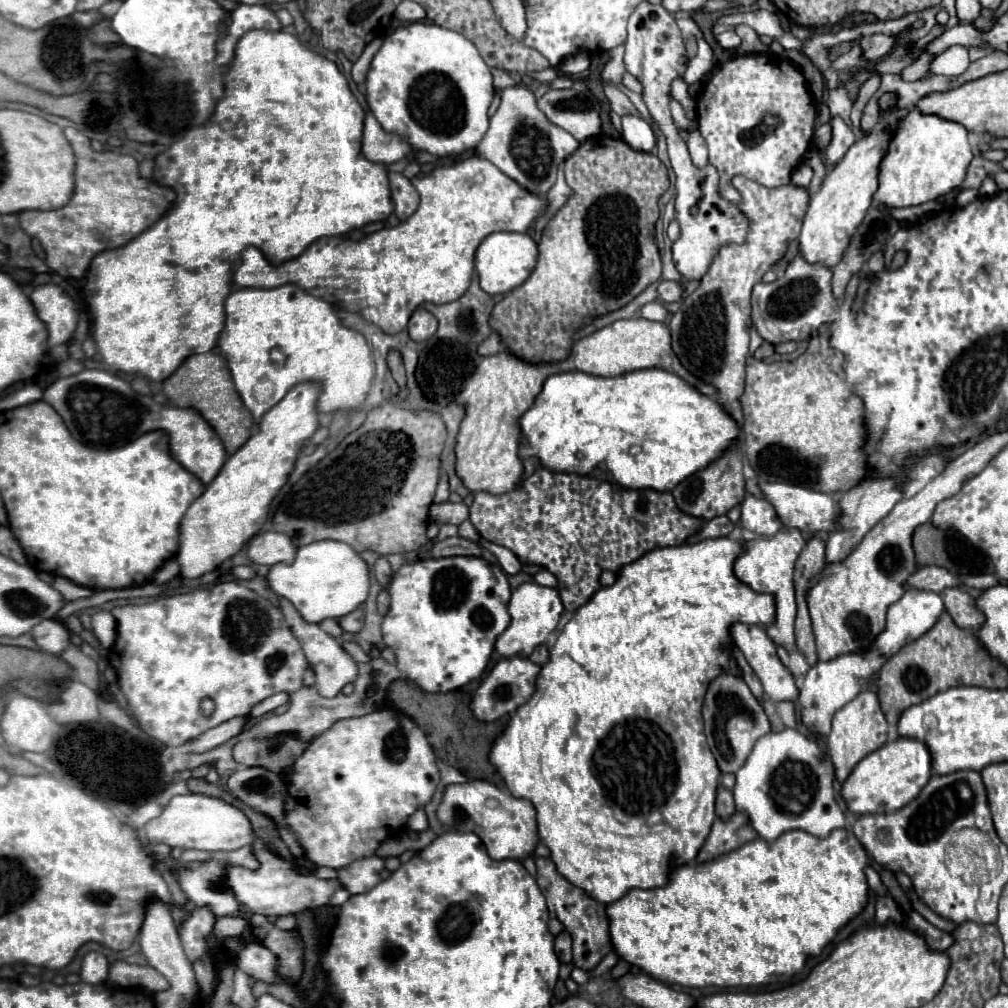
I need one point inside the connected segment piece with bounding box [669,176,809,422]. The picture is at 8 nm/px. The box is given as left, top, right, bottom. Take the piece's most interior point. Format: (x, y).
(711, 336)

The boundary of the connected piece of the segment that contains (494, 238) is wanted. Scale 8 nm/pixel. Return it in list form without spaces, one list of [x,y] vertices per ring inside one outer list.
[[[495,232],[489,234],[481,242],[475,254],[475,268],[479,272],[479,284],[491,296],[507,294],[513,288],[521,286],[533,272],[535,264],[537,264],[537,244],[528,233]]]

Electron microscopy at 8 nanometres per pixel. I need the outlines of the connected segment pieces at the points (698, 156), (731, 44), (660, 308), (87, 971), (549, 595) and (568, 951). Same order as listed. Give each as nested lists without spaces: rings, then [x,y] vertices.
[[[693,130],[687,138],[687,146],[689,146],[689,154],[691,154],[691,160],[697,168],[703,168],[707,164],[707,146],[705,146],[705,140],[701,138],[699,130]]]
[[[733,30],[721,34],[721,38],[717,38],[717,42],[719,42],[723,48],[727,48],[727,50],[737,50],[737,48],[741,46],[741,38],[739,38]]]
[[[655,300],[655,302],[649,302],[649,304],[645,304],[643,308],[641,308],[641,316],[643,318],[647,318],[647,320],[657,320],[657,322],[663,322],[665,318],[667,318],[667,310],[665,310],[665,306],[659,302],[659,300]]]
[[[91,952],[85,956],[81,964],[81,980],[89,984],[101,984],[107,978],[107,970],[109,970],[107,958],[99,952]]]
[[[527,582],[527,584],[521,584],[519,588],[513,590],[513,596],[509,602],[509,612],[511,612],[511,624],[497,638],[495,652],[501,654],[503,658],[513,658],[513,656],[527,658],[557,628],[557,622],[563,614],[563,604],[561,604],[557,590],[547,588],[547,586],[539,586],[535,582]]]
[[[563,932],[555,938],[555,950],[557,950],[557,956],[561,962],[565,962],[565,964],[572,962],[572,940],[567,932]]]

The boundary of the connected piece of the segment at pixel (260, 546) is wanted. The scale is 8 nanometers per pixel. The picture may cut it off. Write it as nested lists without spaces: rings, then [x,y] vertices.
[[[261,532],[249,542],[249,558],[255,564],[279,564],[293,562],[297,554],[297,546],[283,532]]]

